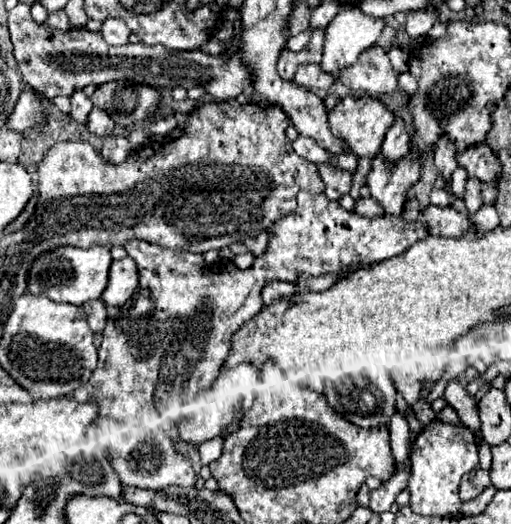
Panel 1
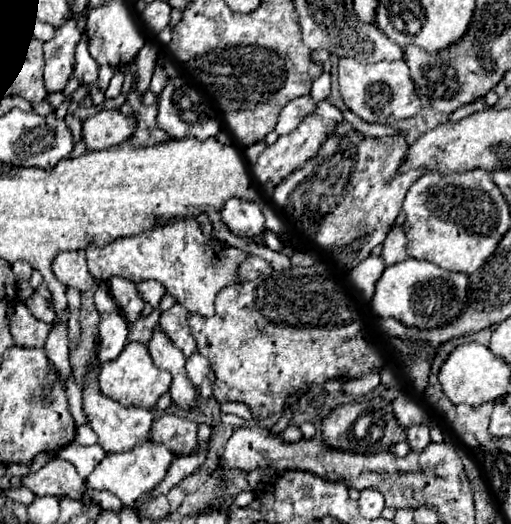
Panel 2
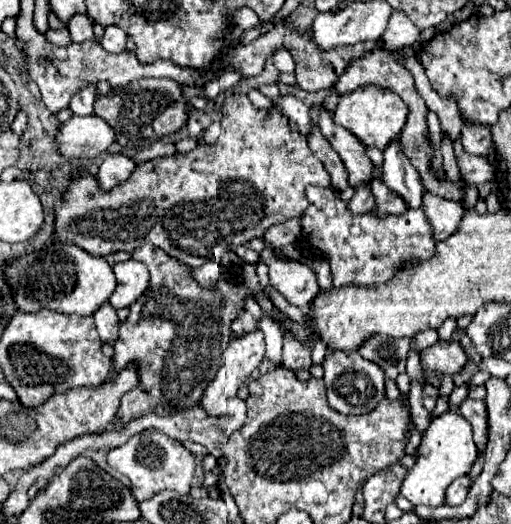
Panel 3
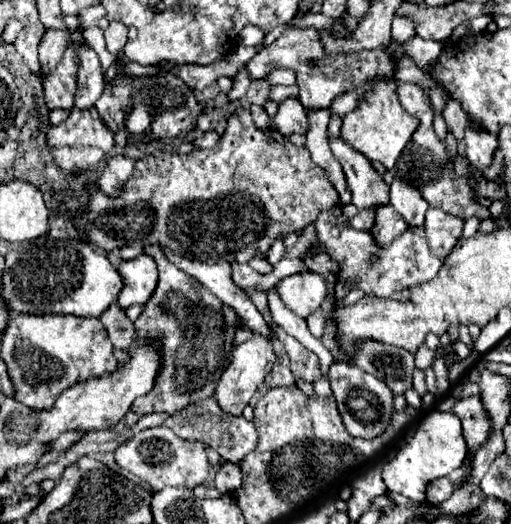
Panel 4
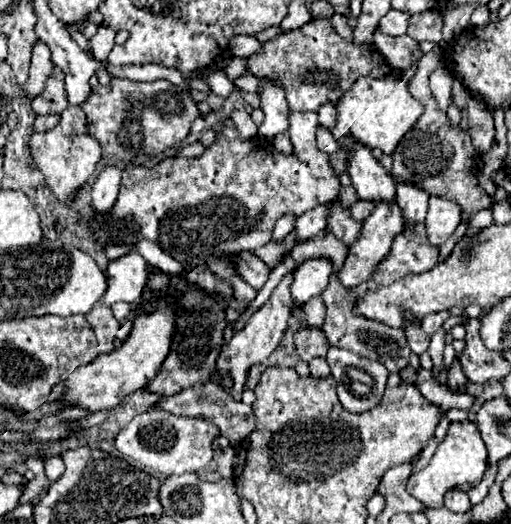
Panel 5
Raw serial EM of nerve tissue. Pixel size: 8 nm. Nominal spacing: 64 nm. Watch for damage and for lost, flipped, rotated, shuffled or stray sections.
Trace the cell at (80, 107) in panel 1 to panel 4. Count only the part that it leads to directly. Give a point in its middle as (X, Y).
(91, 86)

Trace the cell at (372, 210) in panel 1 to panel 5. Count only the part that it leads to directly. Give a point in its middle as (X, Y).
(361, 210)

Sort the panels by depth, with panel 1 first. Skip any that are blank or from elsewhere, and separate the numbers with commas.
1, 2, 3, 4, 5

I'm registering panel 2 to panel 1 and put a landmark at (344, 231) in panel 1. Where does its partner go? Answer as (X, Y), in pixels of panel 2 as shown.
(172, 271)

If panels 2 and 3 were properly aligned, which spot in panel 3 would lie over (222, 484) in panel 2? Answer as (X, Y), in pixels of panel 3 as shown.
(264, 23)

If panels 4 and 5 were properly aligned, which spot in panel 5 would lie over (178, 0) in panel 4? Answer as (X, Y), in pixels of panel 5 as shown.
(168, 3)

